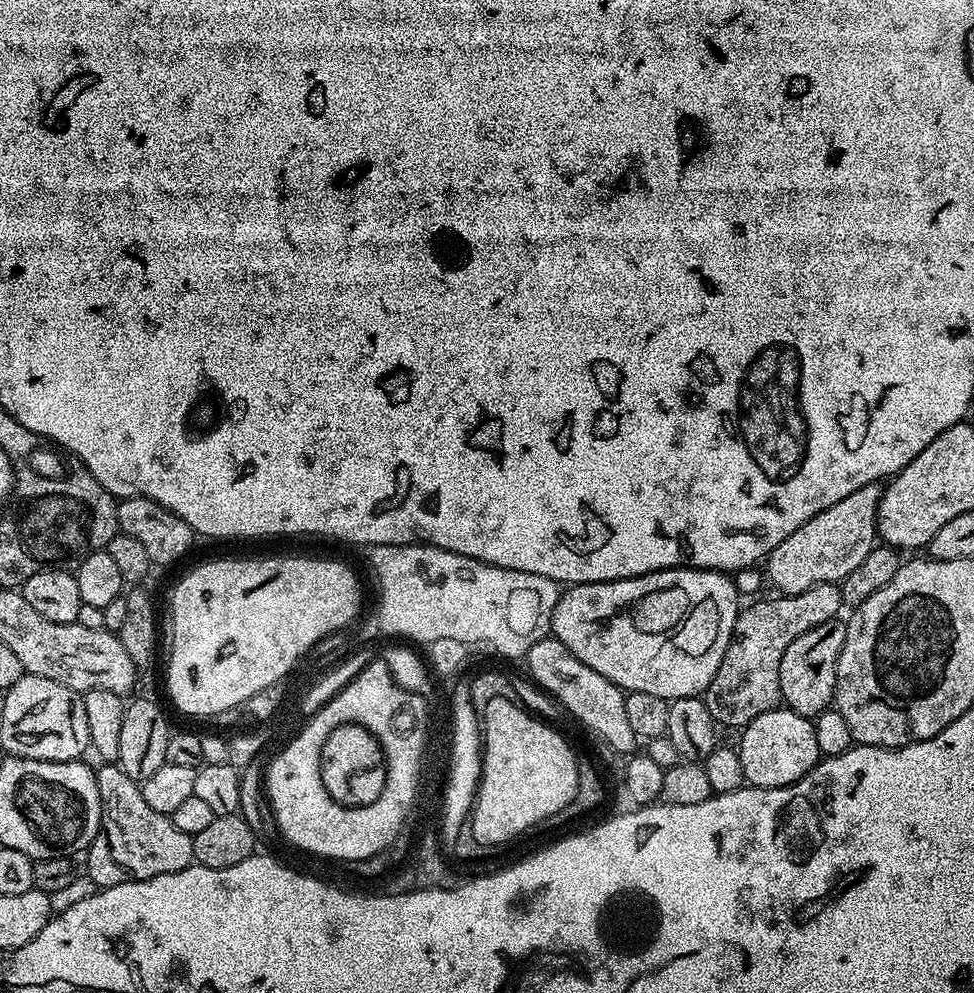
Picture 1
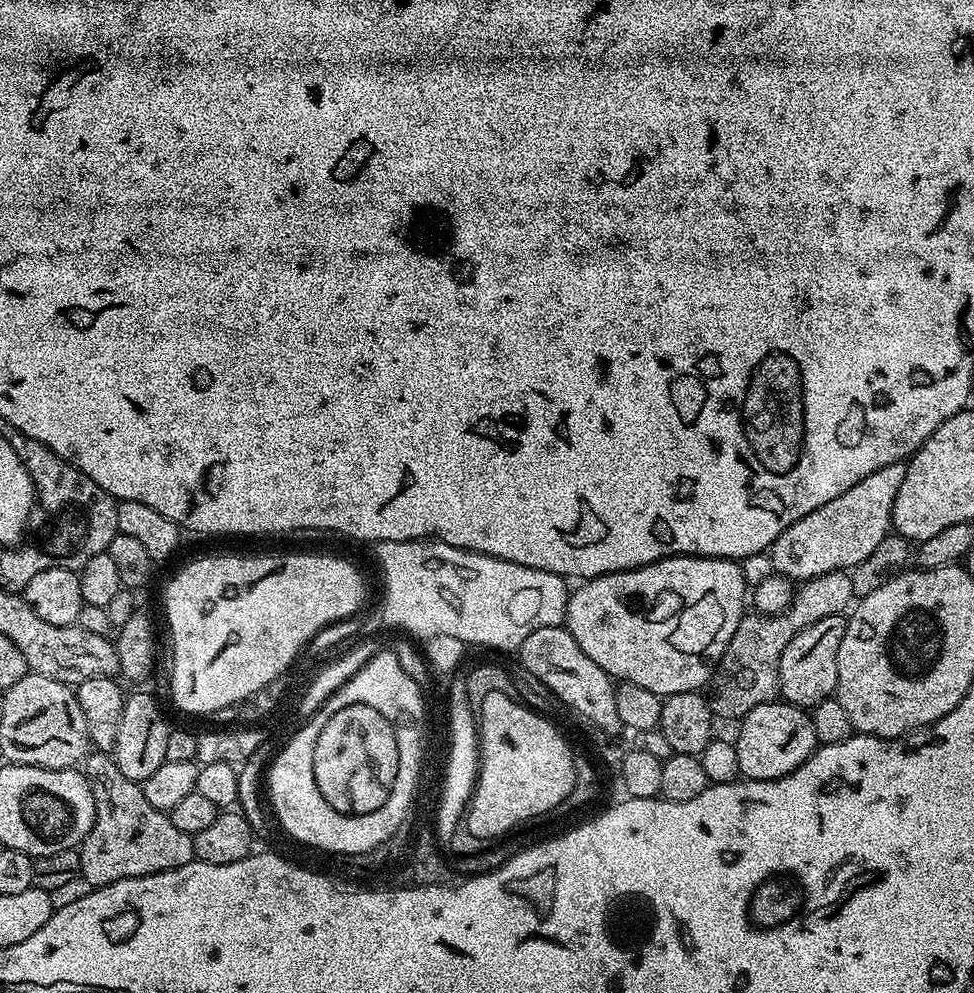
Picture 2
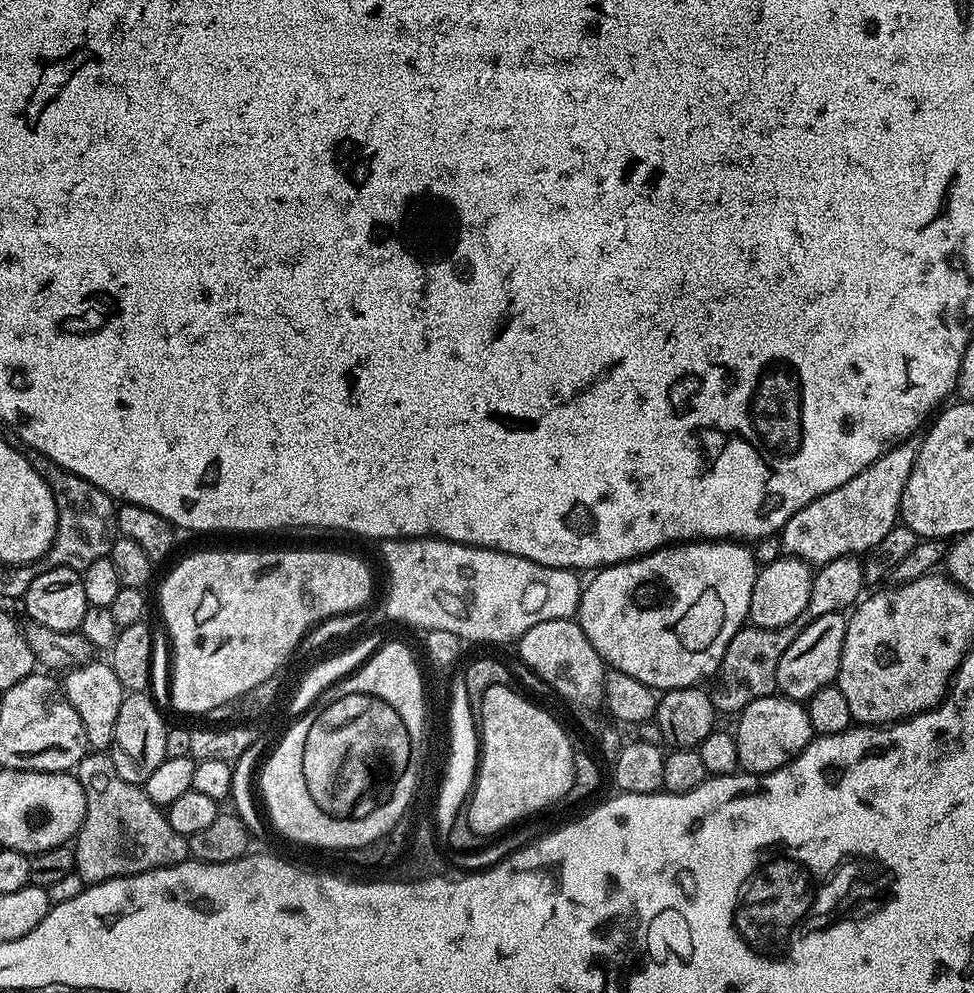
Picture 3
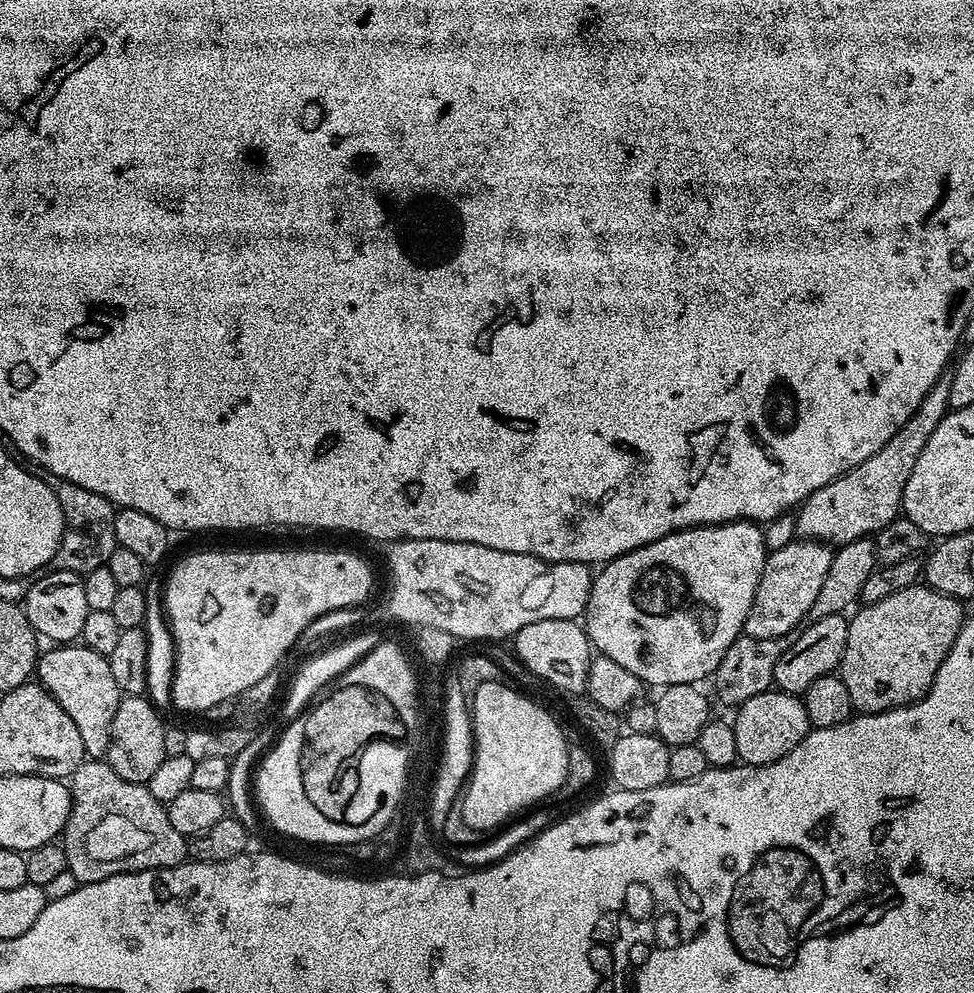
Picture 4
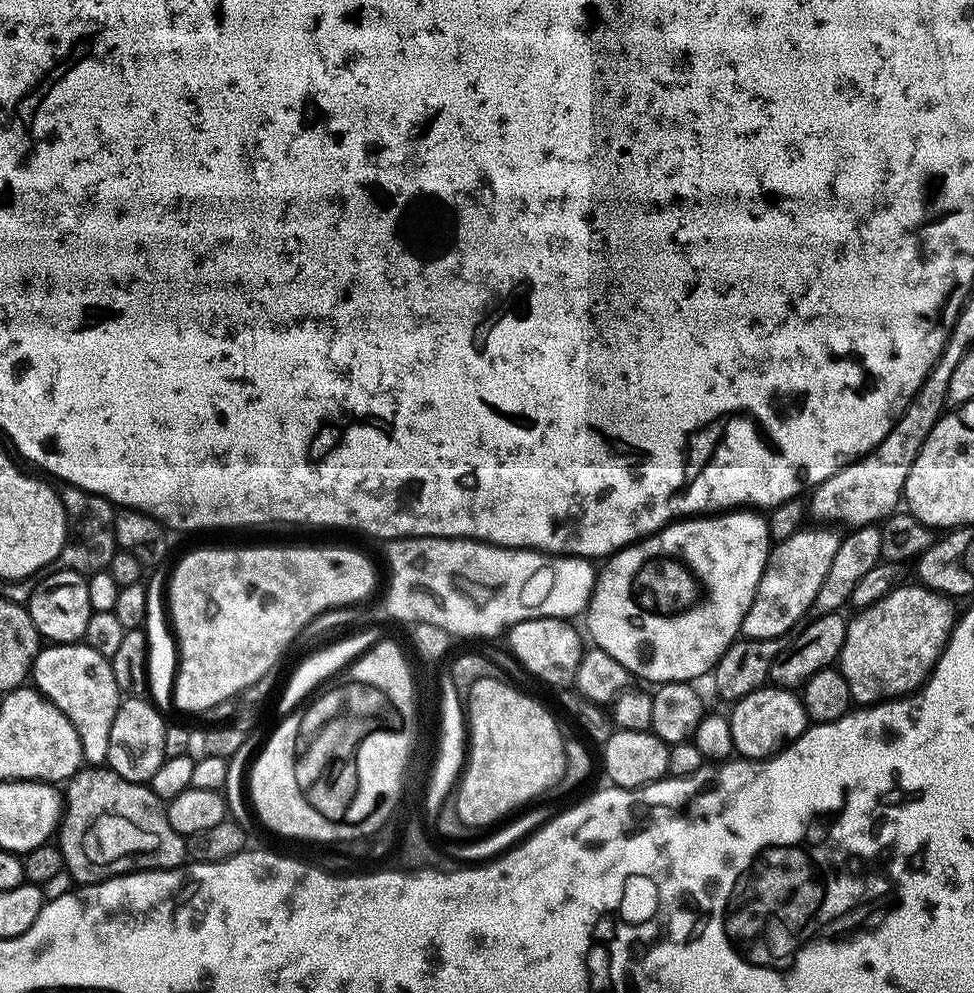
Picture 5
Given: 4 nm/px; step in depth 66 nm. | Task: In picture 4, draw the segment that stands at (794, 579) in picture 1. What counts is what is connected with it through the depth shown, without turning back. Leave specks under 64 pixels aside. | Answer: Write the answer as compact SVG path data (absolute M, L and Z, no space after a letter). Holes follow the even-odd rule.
M951 375L940 376L938 382L934 382L934 386L926 394L926 398L922 398L918 410L910 414L908 421L897 430L894 438L890 438L890 442L886 442L886 446L882 446L882 450L878 450L873 456L866 458L866 462L854 466L834 482L814 490L814 494L806 497L795 513L797 533L806 540L823 541L829 546L839 546L871 537L881 532L889 522L897 519L902 512L904 491L906 482L910 478L910 470L914 470L914 462L918 462L918 454L922 454L926 442L930 442L930 434L938 430L938 422L942 422L942 418L950 411L950 392Z

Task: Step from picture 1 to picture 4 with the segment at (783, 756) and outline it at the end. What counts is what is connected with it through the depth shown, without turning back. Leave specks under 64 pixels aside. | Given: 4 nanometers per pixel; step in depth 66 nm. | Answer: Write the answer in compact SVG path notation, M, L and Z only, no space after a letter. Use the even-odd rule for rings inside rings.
M763 692L739 705L735 712L734 742L738 742L738 757L745 764L773 764L778 758L790 754L810 730L803 699L790 692Z

